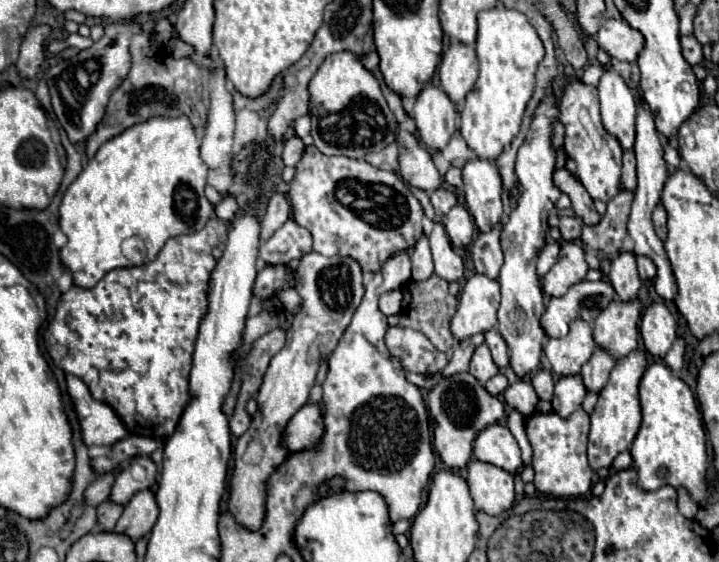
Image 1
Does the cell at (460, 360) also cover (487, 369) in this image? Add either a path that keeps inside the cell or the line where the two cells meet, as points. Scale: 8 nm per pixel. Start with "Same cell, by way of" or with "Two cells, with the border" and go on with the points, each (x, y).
Two cells, with the border (468, 371), (471, 363), (471, 358), (473, 357), (475, 350), (481, 344), (484, 343)

